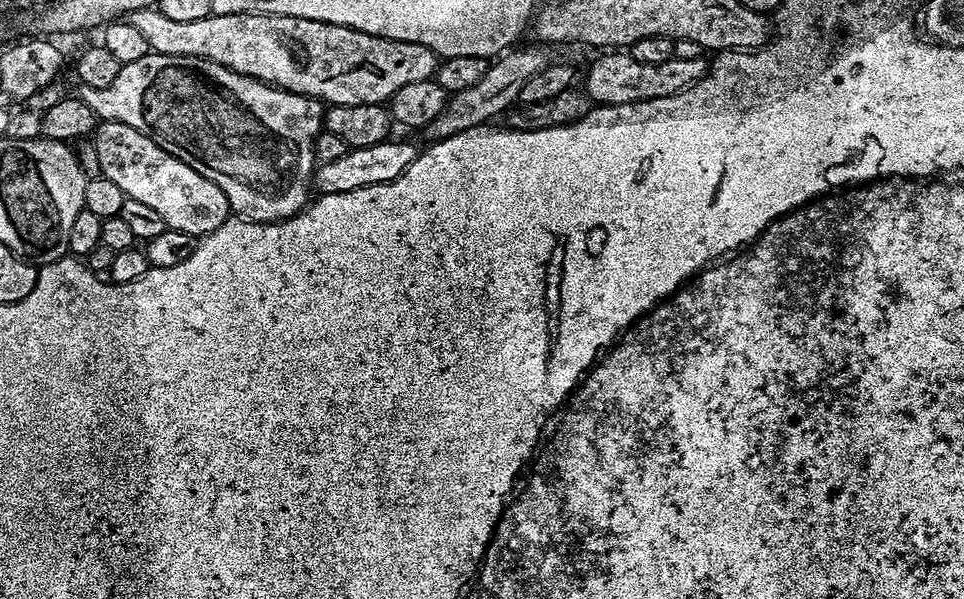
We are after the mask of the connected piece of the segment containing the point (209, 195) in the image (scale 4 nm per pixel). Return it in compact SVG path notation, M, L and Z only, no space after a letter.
M113 120L97 123L94 143L103 176L115 182L127 199L151 206L167 227L199 238L218 230L222 222L230 219L226 194L222 194L210 178L202 178L194 166L186 166L186 162L162 150L162 146L146 138L146 134L134 130L134 126Z

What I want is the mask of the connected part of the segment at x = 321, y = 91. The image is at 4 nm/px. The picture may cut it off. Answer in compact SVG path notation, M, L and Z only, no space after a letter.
M159 7L143 8L131 13L130 23L142 38L146 38L149 49L167 56L193 56L210 62L218 62L230 70L274 88L284 88L287 92L315 98L325 105L384 104L392 95L409 82L422 82L436 75L438 57L434 50L418 42L395 40L385 36L366 34L362 30L347 28L341 24L318 22L310 18L293 16L272 16L268 12L238 10L234 14L218 14L197 18L194 22L174 22L160 12Z

